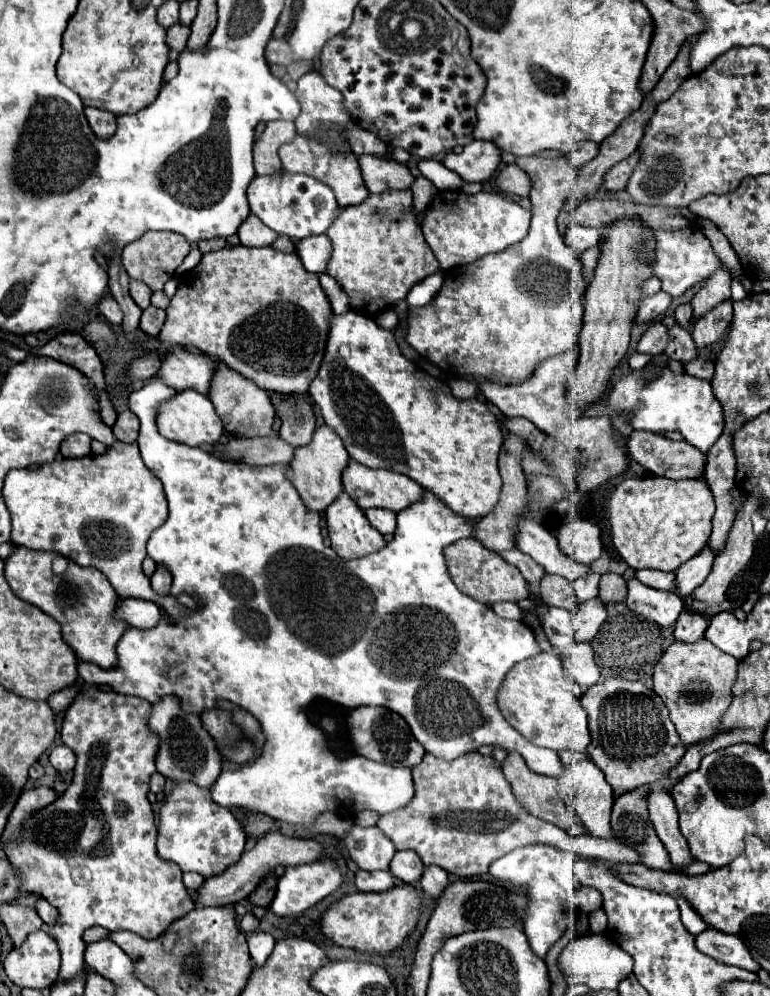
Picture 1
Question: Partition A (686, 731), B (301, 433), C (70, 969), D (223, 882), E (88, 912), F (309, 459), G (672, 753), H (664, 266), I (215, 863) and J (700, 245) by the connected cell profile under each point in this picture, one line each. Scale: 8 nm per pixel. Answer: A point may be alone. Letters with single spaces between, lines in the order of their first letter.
A
B
C E
D
F
G
H J
I

